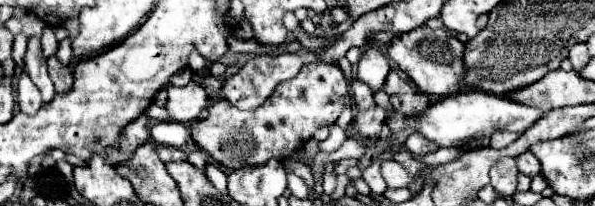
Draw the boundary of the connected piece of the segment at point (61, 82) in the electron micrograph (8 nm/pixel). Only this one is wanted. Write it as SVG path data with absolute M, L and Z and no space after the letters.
M53 56L47 60L47 66L49 66L49 76L51 76L53 84L55 84L55 92L65 94L67 90L71 90L71 84L73 84L71 68L59 64L59 60L55 60Z

